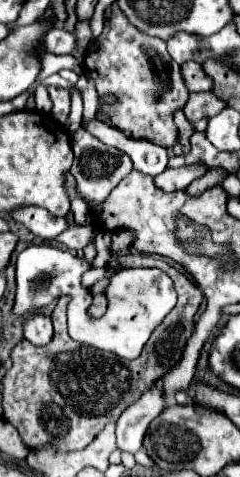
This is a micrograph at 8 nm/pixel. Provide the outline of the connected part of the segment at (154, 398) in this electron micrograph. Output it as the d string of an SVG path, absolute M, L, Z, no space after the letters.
M160 386L150 388L148 392L142 394L138 402L130 404L118 418L118 426L116 426L118 448L122 452L136 454L142 448L142 440L150 422L164 410L164 406L166 406L166 398Z

